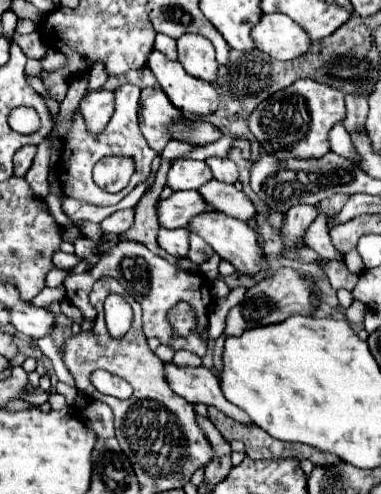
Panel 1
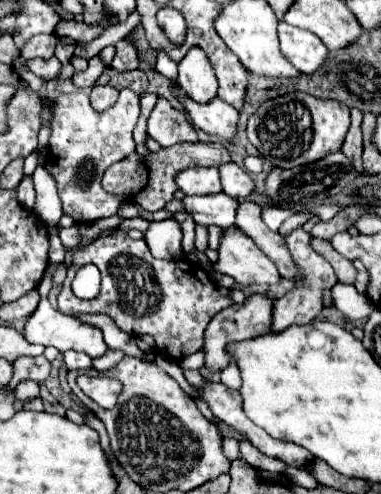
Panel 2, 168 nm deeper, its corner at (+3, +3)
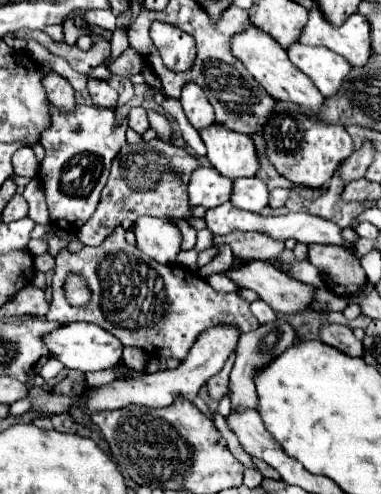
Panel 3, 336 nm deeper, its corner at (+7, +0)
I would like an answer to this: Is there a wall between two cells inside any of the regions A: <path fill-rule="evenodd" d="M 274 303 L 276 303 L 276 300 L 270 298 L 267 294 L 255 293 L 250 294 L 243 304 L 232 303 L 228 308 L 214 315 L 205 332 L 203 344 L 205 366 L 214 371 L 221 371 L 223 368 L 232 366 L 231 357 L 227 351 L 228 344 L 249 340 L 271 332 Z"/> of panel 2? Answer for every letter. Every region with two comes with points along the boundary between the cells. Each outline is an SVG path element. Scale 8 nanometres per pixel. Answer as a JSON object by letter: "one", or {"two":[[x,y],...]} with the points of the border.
{"A":"one"}

